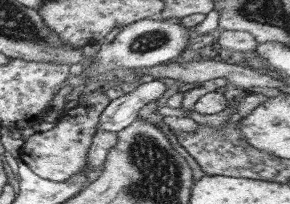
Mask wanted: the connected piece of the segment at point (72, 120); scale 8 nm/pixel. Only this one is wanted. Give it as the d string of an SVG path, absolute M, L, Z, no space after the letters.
M90 91L80 93L78 104L73 108L63 111L54 122L52 129L43 132L34 132L23 141L18 153L18 158L37 177L52 182L66 182L73 176L79 175L89 164L87 161L88 147L98 124L98 117L106 104L110 102L104 93Z

